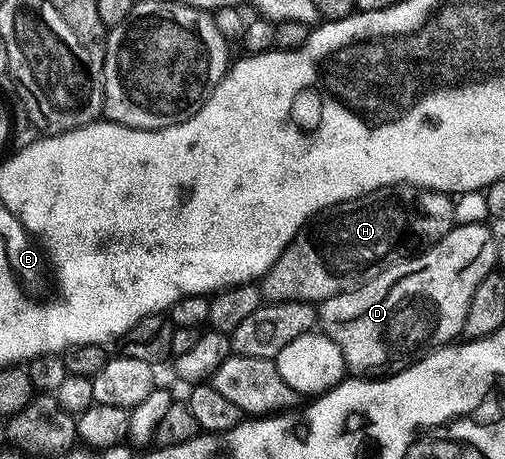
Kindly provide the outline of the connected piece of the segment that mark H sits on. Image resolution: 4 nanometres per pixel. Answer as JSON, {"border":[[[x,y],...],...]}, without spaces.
{"border":[[[398,183],[395,187],[384,187],[378,191],[367,193],[363,197],[355,197],[351,201],[337,203],[334,207],[329,207],[327,210],[314,215],[305,226],[299,229],[299,233],[290,241],[287,245],[287,249],[283,249],[283,253],[277,258],[275,265],[271,265],[269,272],[259,281],[261,298],[271,303],[308,303],[310,305],[317,305],[320,304],[322,299],[330,299],[339,293],[355,289],[359,285],[371,281],[371,277],[375,277],[383,269],[387,269],[393,263],[399,263],[403,259],[408,259],[410,255],[437,244],[437,242],[455,226],[453,205],[454,200],[450,198],[446,192],[428,191],[425,187],[413,187],[410,183]]]}

